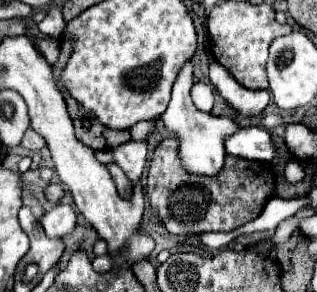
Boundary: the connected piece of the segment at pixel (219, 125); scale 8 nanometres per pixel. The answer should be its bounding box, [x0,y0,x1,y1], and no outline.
[162,62,240,176]

